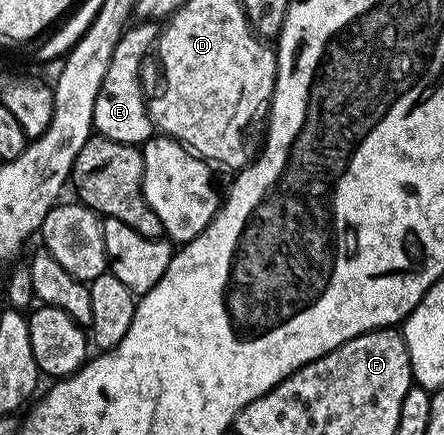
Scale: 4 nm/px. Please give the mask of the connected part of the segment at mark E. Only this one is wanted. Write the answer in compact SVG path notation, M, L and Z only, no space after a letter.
M137 22L125 29L111 56L111 64L95 98L93 131L98 136L124 144L142 145L154 135L153 119L149 116L147 95L141 89L141 59L157 43L159 28L153 22Z

